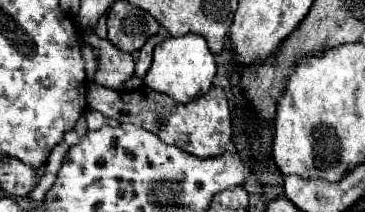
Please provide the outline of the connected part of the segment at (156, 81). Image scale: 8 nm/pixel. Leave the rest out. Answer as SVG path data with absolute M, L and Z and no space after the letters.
M182 35L182 37L168 37L162 41L162 45L154 47L154 61L144 77L146 87L170 95L178 103L190 103L192 99L202 97L210 87L212 79L216 75L216 63L214 55L210 53L206 41L196 35Z

